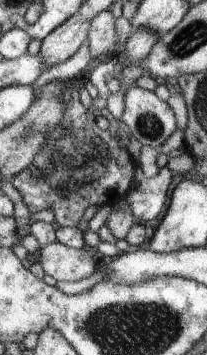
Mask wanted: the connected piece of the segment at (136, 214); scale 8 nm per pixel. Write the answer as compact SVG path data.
M165 166L159 169L154 178L141 179L139 186L126 196L126 202L136 224L144 224L155 219L162 212L164 204L168 204L171 182L172 171Z

